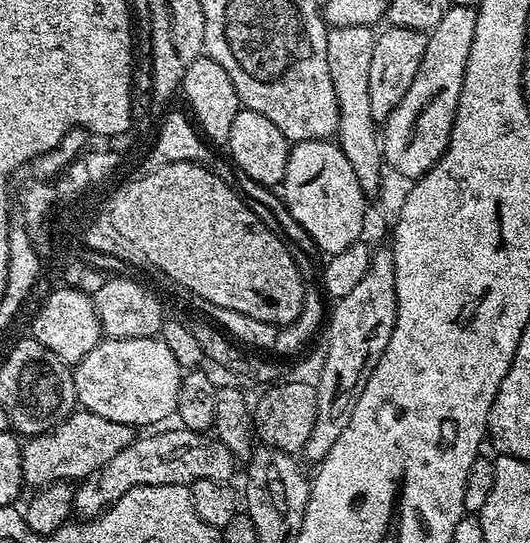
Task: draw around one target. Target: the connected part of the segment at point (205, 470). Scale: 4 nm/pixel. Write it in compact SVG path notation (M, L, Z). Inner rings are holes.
M181 425L175 428L175 431L158 429L143 434L146 435L143 439L142 436L135 438L134 442L120 449L120 453L116 453L108 465L81 480L74 488L74 515L82 521L96 519L134 488L160 485L184 487L205 479L221 483L233 480L236 456L217 437L210 433L189 431Z

